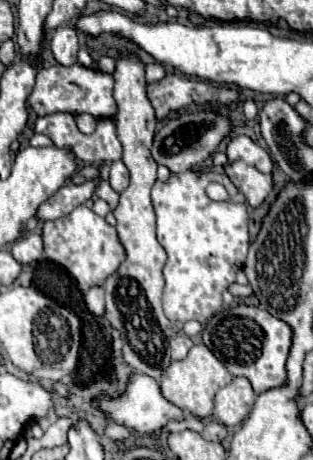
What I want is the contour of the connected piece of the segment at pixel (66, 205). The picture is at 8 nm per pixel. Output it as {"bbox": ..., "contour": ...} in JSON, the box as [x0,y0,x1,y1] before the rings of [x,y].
{"bbox":[36,178,96,220],"contour":[[[96,178],[88,180],[84,184],[66,184],[62,186],[54,196],[50,196],[38,210],[36,210],[36,218],[38,220],[56,220],[66,216],[68,212],[72,212],[76,206],[84,204],[96,188]]]}

